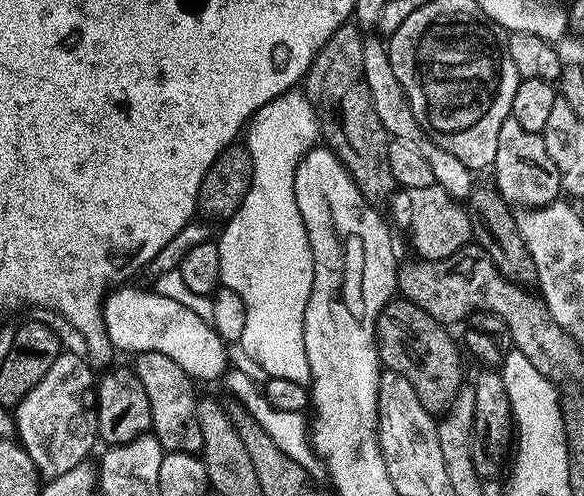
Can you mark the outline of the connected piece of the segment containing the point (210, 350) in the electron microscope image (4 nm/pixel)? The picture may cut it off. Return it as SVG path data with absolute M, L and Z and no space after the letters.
M122 285L111 290L103 300L105 329L109 341L119 352L158 353L175 360L193 380L221 378L224 366L219 358L222 351L216 329L204 323L198 315L177 301L158 294L154 289Z

